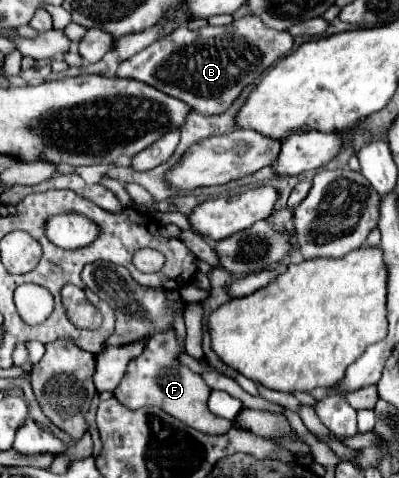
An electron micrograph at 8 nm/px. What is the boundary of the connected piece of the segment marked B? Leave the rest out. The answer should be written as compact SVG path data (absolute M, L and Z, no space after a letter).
M243 16L229 26L219 26L219 28L205 26L195 32L191 32L187 26L179 26L175 32L167 34L165 38L161 38L155 44L137 52L131 60L123 60L121 66L117 68L117 76L121 76L121 78L131 76L139 82L155 86L161 92L183 100L185 104L191 106L191 110L211 116L211 114L225 112L231 106L231 102L241 94L241 90L245 86L253 84L275 60L289 54L291 46L293 46L293 42L291 42L289 32L277 32L277 30L265 28L261 24L261 20L257 20L257 16Z

